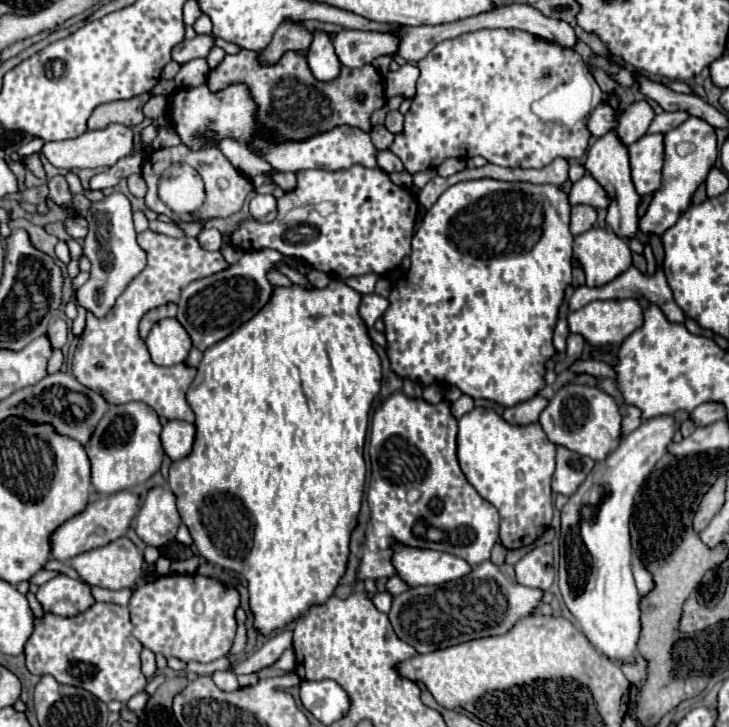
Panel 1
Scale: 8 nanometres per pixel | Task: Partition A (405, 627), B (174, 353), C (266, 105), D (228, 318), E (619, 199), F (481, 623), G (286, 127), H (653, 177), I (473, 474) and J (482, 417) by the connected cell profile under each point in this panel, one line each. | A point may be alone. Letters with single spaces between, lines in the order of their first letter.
A F
B
C G
D
E
H
I J

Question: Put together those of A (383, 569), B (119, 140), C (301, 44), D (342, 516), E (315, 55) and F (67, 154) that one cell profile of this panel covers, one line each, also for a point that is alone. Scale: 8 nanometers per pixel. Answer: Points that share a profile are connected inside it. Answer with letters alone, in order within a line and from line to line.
A
B F
C
D
E

